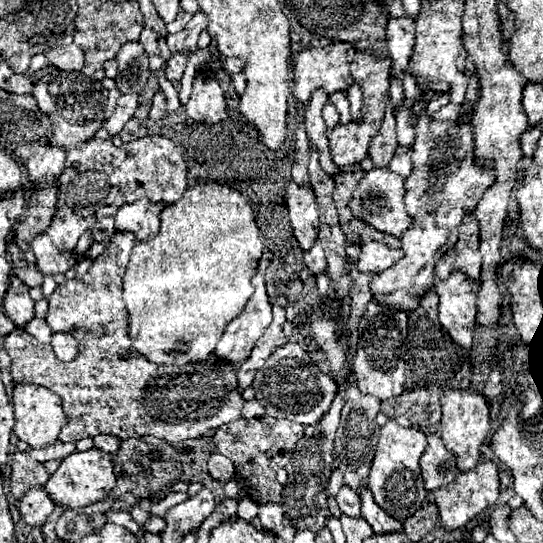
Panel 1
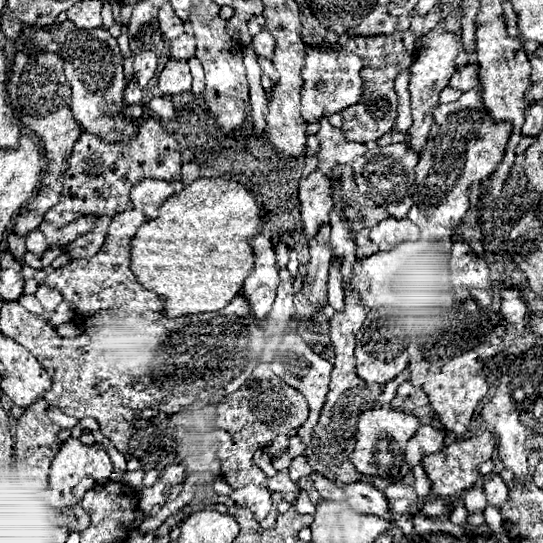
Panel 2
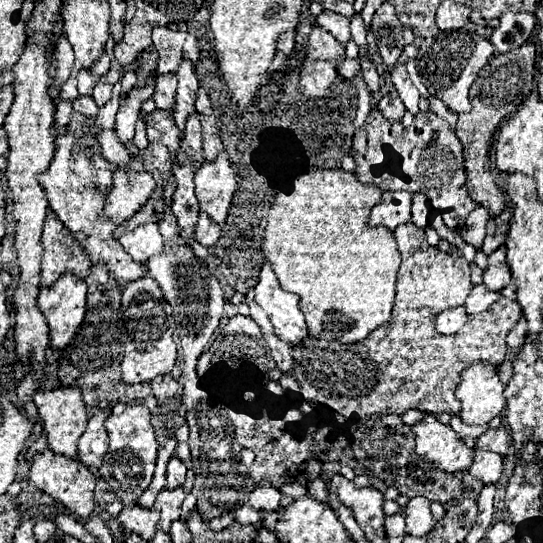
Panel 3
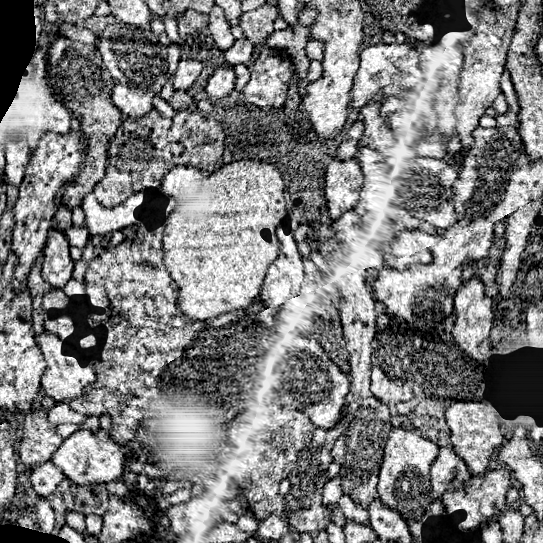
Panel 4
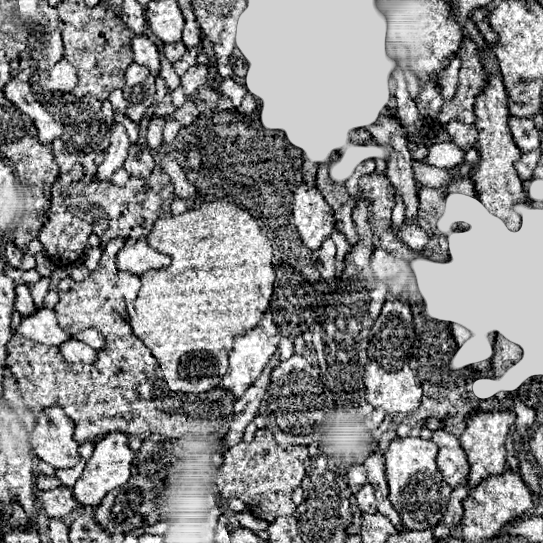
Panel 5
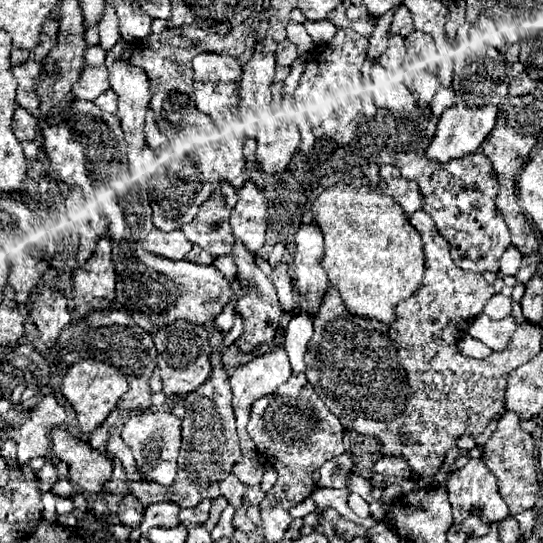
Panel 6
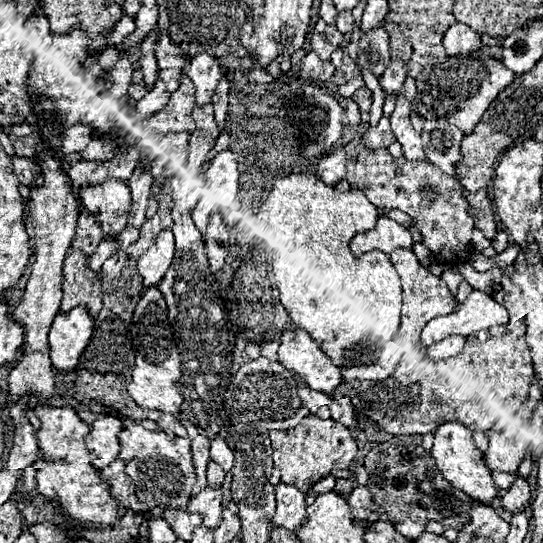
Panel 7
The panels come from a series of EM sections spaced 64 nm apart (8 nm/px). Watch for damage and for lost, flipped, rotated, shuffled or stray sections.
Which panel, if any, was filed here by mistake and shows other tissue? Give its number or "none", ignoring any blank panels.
none

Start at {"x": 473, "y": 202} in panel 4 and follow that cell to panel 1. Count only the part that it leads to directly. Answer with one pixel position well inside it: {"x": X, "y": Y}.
{"x": 443, "y": 187}

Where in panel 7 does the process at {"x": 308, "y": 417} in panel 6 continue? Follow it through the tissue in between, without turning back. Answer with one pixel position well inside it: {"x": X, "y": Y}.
{"x": 308, "y": 451}

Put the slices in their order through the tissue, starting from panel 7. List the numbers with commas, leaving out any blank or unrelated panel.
7, 5, 3, 1, 4, 2, 6

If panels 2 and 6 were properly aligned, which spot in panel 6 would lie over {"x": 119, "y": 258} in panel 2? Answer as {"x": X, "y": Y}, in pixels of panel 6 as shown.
{"x": 437, "y": 265}

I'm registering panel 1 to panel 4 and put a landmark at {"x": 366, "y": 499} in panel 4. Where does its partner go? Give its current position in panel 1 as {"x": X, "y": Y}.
{"x": 362, "y": 501}

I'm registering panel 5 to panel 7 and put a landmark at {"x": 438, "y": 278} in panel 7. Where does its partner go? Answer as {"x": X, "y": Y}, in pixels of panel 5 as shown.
{"x": 81, "y": 282}

